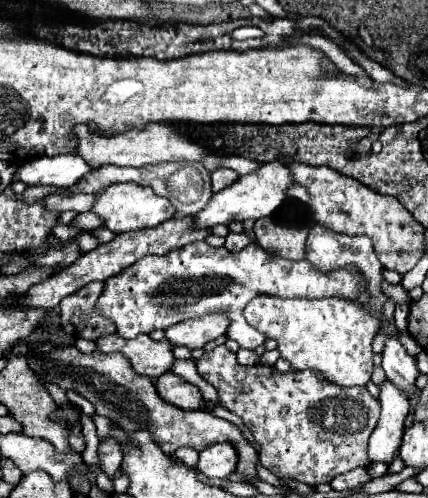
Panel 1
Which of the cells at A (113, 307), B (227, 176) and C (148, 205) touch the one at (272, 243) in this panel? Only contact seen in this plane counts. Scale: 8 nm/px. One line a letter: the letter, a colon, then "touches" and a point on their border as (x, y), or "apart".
A: touches (277, 255)
B: apart
C: apart

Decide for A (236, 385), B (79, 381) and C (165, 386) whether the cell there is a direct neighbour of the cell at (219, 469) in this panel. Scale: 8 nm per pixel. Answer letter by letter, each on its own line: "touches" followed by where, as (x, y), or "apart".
A: apart
B: touches (232, 446)
C: apart

